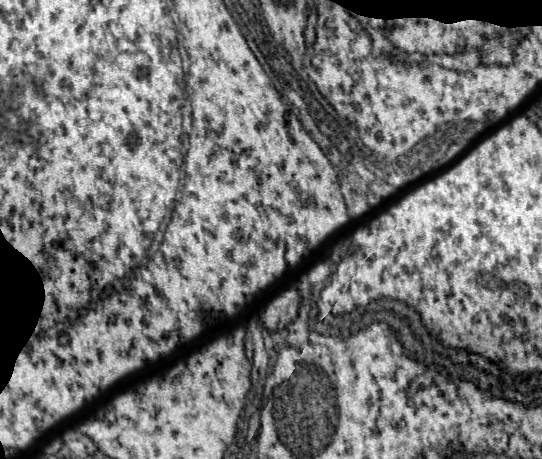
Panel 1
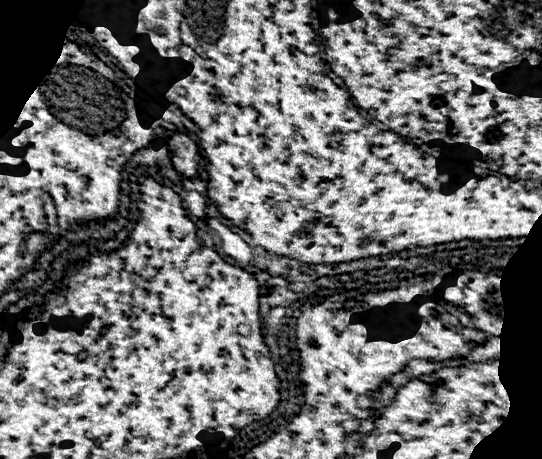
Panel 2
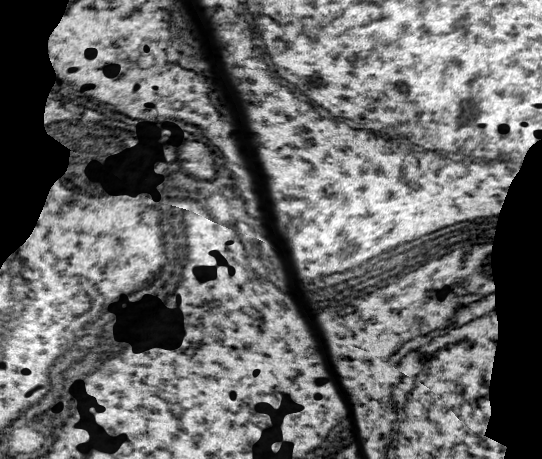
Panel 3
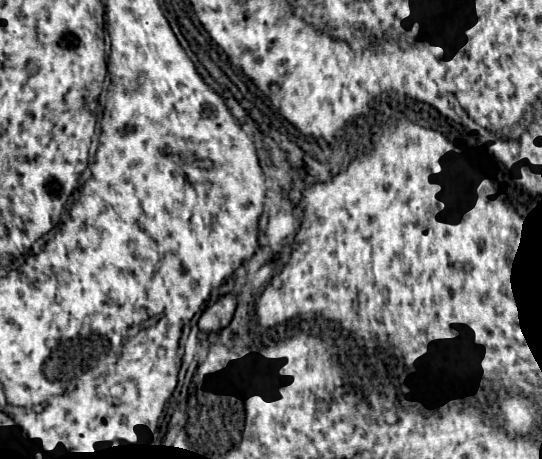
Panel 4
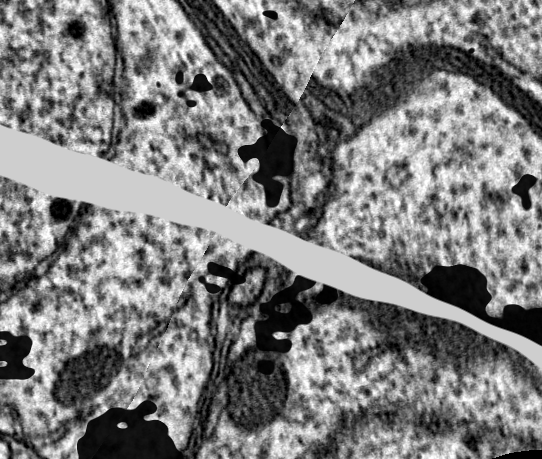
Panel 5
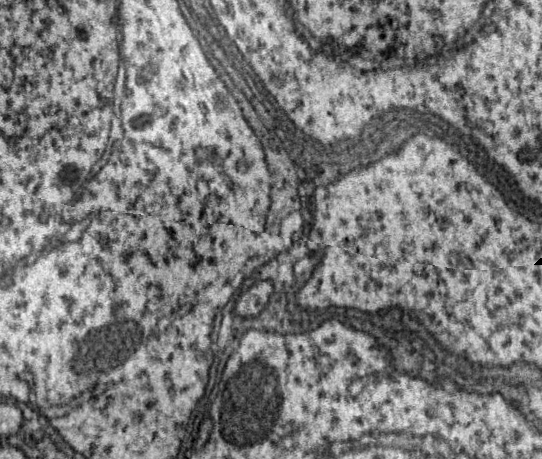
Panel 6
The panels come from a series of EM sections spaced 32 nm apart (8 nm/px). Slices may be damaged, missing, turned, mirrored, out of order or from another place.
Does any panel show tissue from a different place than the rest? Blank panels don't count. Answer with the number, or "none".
none

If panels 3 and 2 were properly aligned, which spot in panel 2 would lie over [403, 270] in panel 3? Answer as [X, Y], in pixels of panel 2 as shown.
[412, 275]

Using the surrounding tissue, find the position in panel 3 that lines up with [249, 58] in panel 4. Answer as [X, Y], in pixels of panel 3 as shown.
[390, 294]

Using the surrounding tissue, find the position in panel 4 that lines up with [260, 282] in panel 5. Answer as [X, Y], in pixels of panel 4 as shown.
[233, 305]

